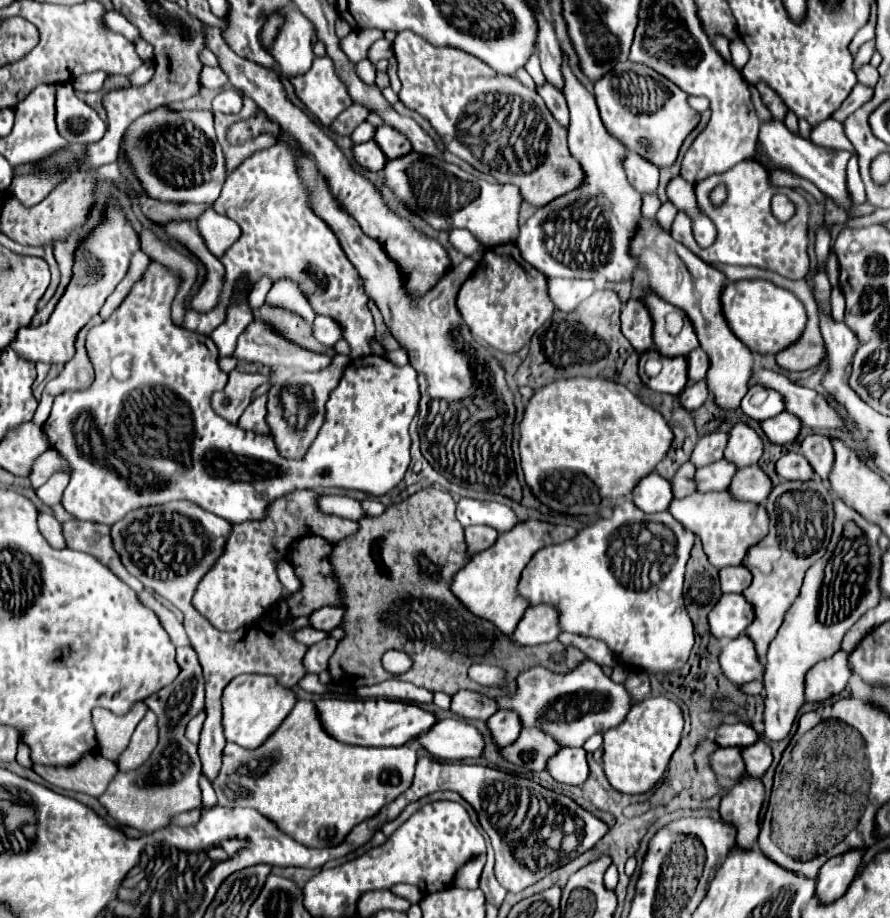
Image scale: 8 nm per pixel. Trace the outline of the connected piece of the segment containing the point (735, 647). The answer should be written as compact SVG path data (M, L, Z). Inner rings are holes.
M747 634L723 644L719 654L719 664L723 674L737 686L763 676L763 666L757 660L753 642L749 640Z

